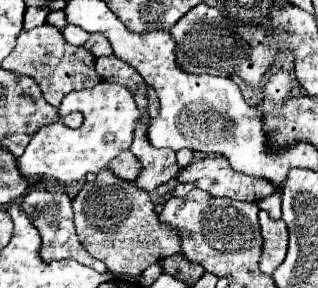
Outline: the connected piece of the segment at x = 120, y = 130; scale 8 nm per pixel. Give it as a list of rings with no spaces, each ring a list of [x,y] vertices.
[[[107,81],[95,85],[91,91],[75,91],[67,95],[67,99],[59,105],[59,113],[81,113],[83,123],[77,129],[55,123],[51,127],[43,127],[43,131],[37,131],[19,159],[19,171],[25,177],[45,175],[61,183],[73,183],[83,179],[87,173],[97,173],[121,151],[131,147],[135,125],[139,123],[139,111],[129,89]]]

